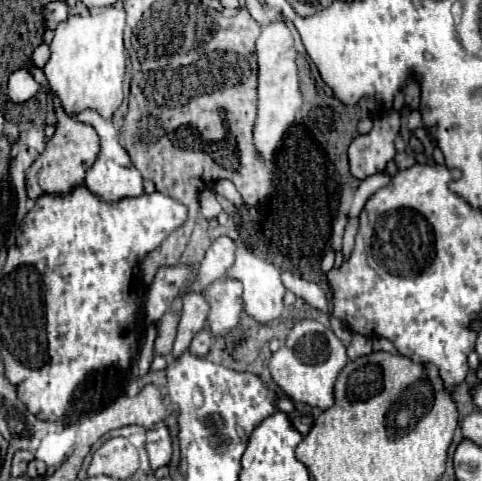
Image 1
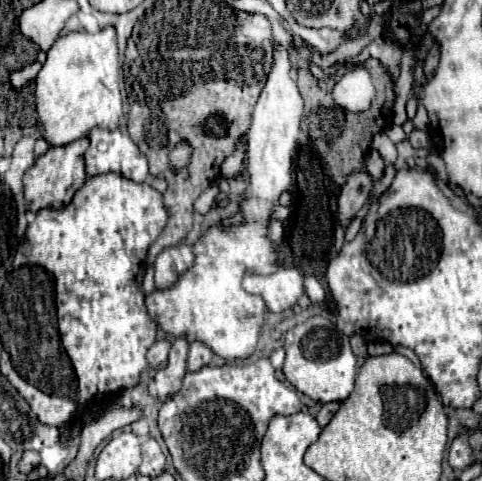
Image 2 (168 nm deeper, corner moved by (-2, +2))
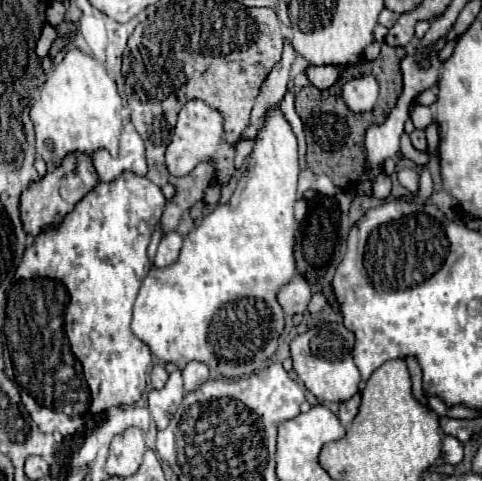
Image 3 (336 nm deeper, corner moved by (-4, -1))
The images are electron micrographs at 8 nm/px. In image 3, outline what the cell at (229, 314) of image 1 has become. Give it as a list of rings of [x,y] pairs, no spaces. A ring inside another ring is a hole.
[[[271,110],[265,116],[261,134],[255,138],[249,166],[239,178],[231,200],[203,216],[203,220],[183,236],[177,262],[165,268],[153,266],[143,280],[133,306],[131,332],[149,346],[157,360],[173,362],[177,368],[185,368],[187,362],[197,360],[217,370],[223,378],[241,378],[261,370],[261,364],[277,352],[279,336],[285,330],[277,292],[295,276],[293,244],[297,220],[293,216],[293,204],[297,200],[297,178],[299,160],[295,134],[281,110]]]

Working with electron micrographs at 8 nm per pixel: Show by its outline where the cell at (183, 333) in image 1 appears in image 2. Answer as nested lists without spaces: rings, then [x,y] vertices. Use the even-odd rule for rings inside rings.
[[[187,335],[175,337],[171,351],[169,351],[169,361],[163,369],[157,371],[153,381],[149,383],[149,393],[153,397],[167,399],[175,391],[179,391],[179,383],[183,381],[183,375],[187,371],[187,353],[189,353],[189,339]]]

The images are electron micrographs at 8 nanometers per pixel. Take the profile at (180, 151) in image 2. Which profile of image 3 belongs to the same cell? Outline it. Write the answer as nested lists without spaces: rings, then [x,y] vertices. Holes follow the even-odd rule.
[[[189,100],[179,112],[179,120],[177,120],[171,144],[167,146],[167,152],[165,152],[167,170],[173,176],[185,176],[199,162],[211,162],[215,166],[217,182],[225,186],[235,174],[233,158],[235,158],[235,146],[225,142],[223,138],[223,114],[217,108],[211,108],[209,104],[205,104],[203,100]]]

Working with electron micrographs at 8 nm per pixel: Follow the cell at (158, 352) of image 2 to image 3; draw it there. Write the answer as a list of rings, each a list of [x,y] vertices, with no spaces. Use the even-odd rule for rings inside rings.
[[[155,364],[153,370],[151,370],[151,386],[159,390],[159,388],[165,386],[167,378],[169,378],[169,374],[165,372],[165,366],[163,364]]]

